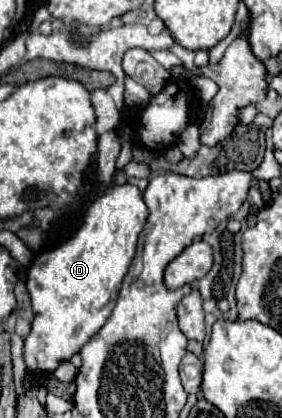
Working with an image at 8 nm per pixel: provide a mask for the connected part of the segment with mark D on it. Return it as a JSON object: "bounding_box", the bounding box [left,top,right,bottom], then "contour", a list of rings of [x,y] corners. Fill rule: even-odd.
{"bounding_box":[24,183,148,373],"contour":[[[120,183],[112,185],[102,197],[96,197],[86,213],[84,221],[78,227],[78,231],[60,247],[40,253],[26,277],[26,287],[32,299],[32,331],[24,341],[24,361],[28,371],[32,373],[52,373],[62,361],[68,361],[74,353],[80,351],[80,347],[106,323],[108,315],[112,313],[112,307],[116,305],[122,279],[130,267],[130,261],[136,253],[138,235],[144,229],[148,219],[148,207],[142,199],[142,191],[132,183]]]}

